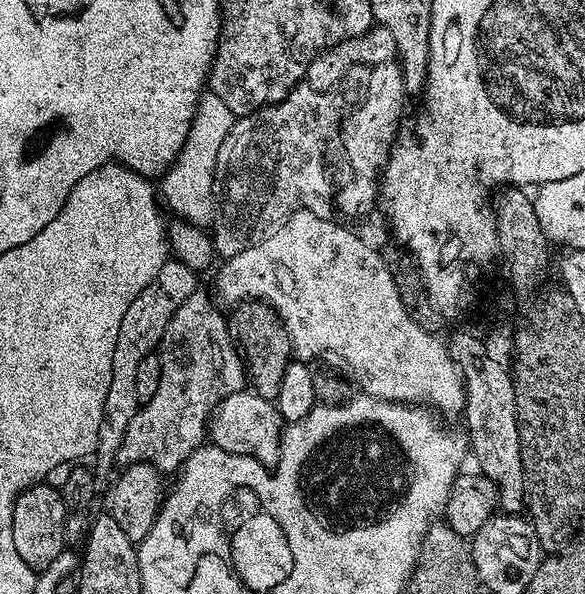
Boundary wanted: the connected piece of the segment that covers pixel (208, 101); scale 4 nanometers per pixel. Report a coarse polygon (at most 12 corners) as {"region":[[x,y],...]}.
{"region":[[201,96],[169,168],[173,211],[205,229],[215,210],[219,145],[235,116]]}

